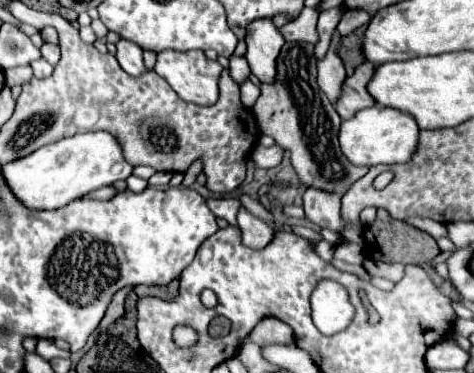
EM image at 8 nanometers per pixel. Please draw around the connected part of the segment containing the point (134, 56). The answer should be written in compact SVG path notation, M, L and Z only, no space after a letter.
M121 39L117 43L117 61L121 65L121 69L133 77L141 77L143 73L147 73L149 69L143 63L143 49L127 39Z

